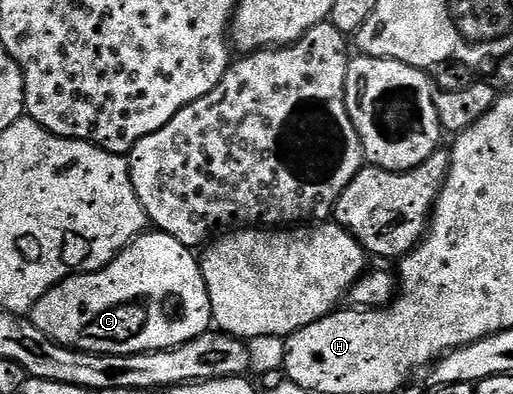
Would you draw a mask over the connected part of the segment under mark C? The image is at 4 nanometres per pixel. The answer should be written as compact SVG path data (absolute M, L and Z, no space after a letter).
M145 232L140 237L135 238L106 268L102 268L93 274L73 274L58 283L54 288L50 288L46 292L46 296L42 296L42 300L38 304L34 304L30 321L46 337L54 339L58 345L68 346L72 350L88 350L91 354L137 354L138 352L150 352L151 350L173 350L175 346L181 346L198 336L209 333L210 327L213 325L212 305L206 288L206 280L200 271L197 255L192 254L195 253L178 240L174 240L174 236L159 232Z

